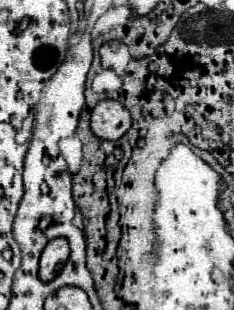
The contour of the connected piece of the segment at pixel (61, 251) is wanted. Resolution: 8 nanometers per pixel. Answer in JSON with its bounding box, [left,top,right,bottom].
[39,238,69,282]

